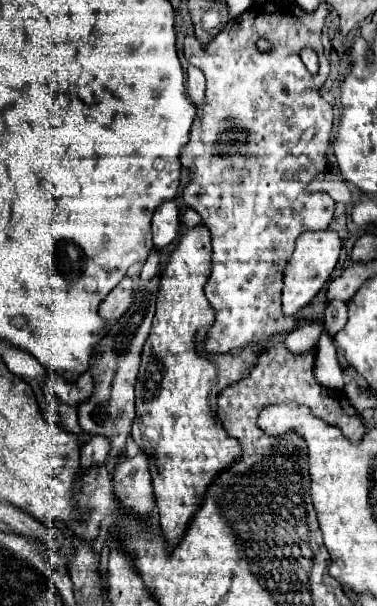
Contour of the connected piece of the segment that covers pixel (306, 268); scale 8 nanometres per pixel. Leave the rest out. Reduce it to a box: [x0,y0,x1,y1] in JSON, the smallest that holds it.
[282,230,340,316]

